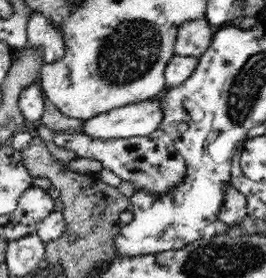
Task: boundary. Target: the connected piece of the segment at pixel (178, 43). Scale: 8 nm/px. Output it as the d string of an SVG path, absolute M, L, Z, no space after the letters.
M193 19L181 23L175 39L175 56L200 58L207 52L214 32L207 19Z

